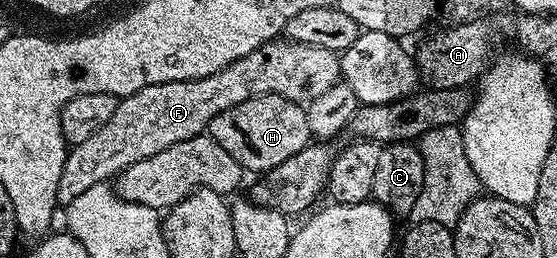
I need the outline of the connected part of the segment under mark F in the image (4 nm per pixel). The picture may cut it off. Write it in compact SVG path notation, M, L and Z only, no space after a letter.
M277 37L271 43L262 45L254 53L226 65L226 69L210 77L150 85L138 93L123 96L117 102L114 117L110 117L110 121L106 121L102 129L94 129L94 133L90 133L86 141L75 144L69 150L66 161L62 165L62 177L58 177L57 204L67 205L91 186L115 180L121 171L134 165L134 161L146 161L146 157L154 157L154 153L162 153L162 149L170 149L170 145L178 145L178 141L190 141L190 137L207 132L209 121L218 117L218 113L242 101L259 95L277 95L286 97L291 103L307 105L314 97L322 97L322 93L326 93L326 89L334 86L340 78L340 55L337 52L315 47L309 43L293 43L287 38Z

